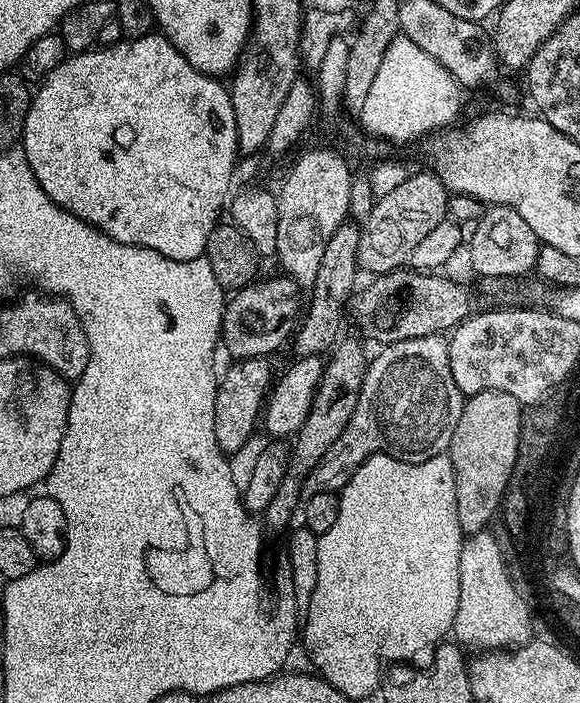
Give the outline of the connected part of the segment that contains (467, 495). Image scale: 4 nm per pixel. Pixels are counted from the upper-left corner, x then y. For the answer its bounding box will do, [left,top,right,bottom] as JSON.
[447,388,521,534]

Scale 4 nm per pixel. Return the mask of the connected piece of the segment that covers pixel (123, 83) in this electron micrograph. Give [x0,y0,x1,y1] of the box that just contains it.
[22,34,226,260]

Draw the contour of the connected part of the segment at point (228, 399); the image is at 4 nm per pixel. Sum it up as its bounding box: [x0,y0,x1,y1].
[214,356,274,454]

